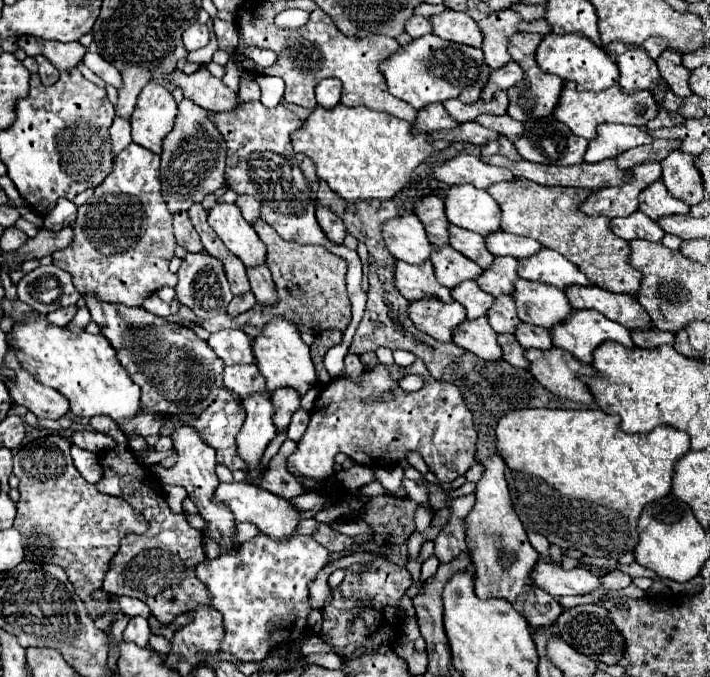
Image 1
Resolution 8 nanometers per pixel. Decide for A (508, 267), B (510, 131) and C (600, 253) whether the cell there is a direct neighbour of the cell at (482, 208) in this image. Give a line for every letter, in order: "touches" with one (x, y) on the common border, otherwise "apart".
A: apart
B: apart
C: touches (497, 205)

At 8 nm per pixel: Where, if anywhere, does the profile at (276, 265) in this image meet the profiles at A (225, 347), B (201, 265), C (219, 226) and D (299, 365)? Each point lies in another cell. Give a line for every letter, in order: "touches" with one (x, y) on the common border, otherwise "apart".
A: touches (226, 328)
B: touches (211, 317)
C: touches (261, 241)
D: touches (287, 321)

